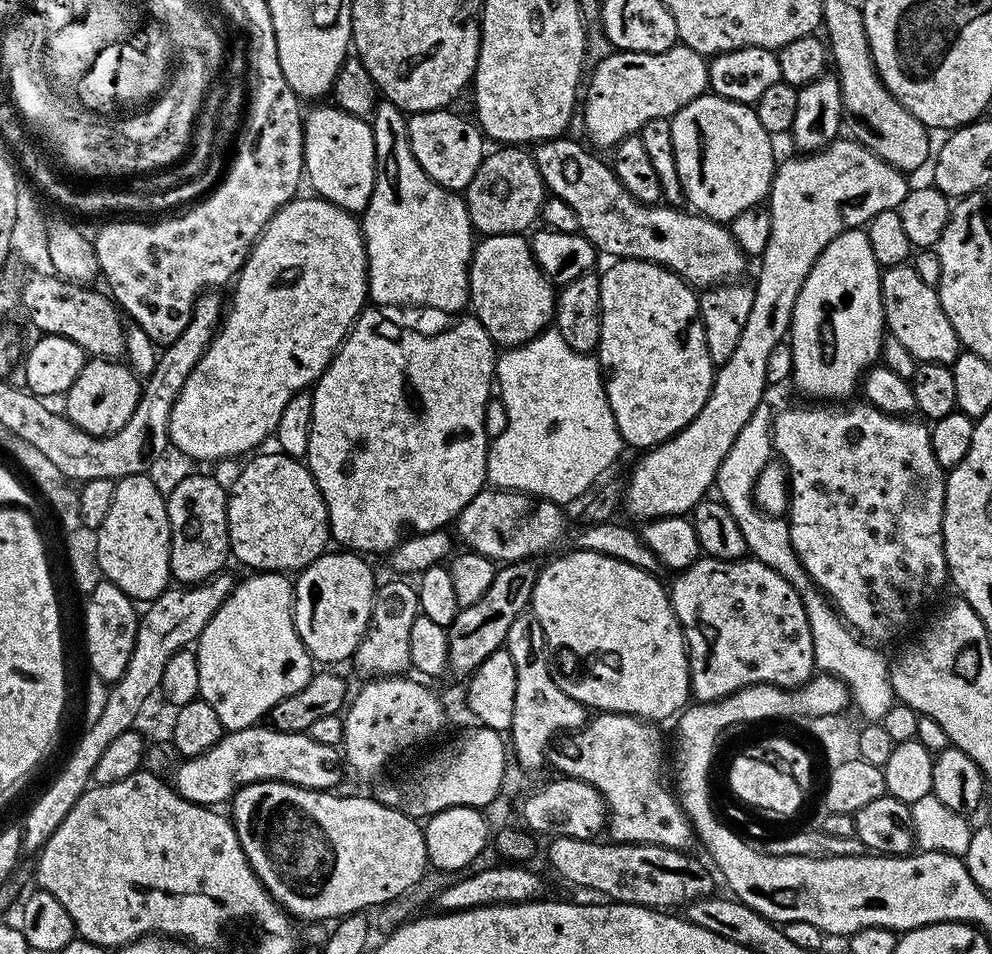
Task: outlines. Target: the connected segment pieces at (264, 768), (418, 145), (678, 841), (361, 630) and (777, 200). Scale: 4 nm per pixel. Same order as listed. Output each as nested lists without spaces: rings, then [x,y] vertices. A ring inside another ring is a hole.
[[[271,726],[228,732],[210,750],[179,762],[174,779],[176,793],[205,806],[220,806],[223,800],[224,803],[231,801],[238,789],[263,780],[281,780],[303,788],[332,790],[346,773],[339,747],[322,746],[322,742],[314,742],[303,732],[286,734]]]
[[[441,110],[439,112],[413,112],[408,116],[408,133],[410,134],[410,146],[414,150],[414,158],[418,158],[418,166],[434,178],[444,188],[463,190],[467,188],[470,178],[478,174],[478,166],[484,161],[486,155],[486,137],[479,127],[471,119],[459,116],[453,110]]]
[[[601,712],[593,715],[584,727],[557,739],[549,747],[546,760],[557,768],[557,773],[574,780],[584,780],[602,794],[606,805],[606,832],[617,844],[653,844],[681,850],[691,849],[694,844],[692,823],[680,808],[673,789],[664,785],[660,771],[664,768],[664,740],[659,727],[639,716],[626,716],[623,712]]]
[[[329,550],[319,556],[294,580],[292,617],[296,629],[313,661],[321,660],[324,666],[336,666],[339,660],[351,661],[368,629],[378,587],[363,555],[352,550],[336,551],[340,552]]]
[[[837,138],[817,152],[793,157],[793,160],[785,164],[783,161],[777,167],[776,175],[772,178],[772,191],[766,197],[770,214],[770,242],[766,242],[766,250],[758,257],[760,273],[754,283],[754,307],[746,317],[746,326],[742,330],[742,338],[738,338],[734,354],[730,354],[730,358],[715,369],[708,401],[700,413],[677,436],[671,436],[665,444],[645,451],[641,455],[644,457],[633,466],[632,473],[626,476],[622,508],[639,522],[661,520],[667,516],[688,516],[692,507],[709,495],[726,454],[730,454],[730,446],[734,446],[734,438],[742,434],[742,426],[750,422],[754,410],[765,403],[764,388],[769,387],[766,358],[770,358],[770,350],[774,350],[774,346],[785,343],[792,327],[794,302],[798,302],[802,282],[806,282],[806,274],[810,274],[818,254],[822,254],[822,250],[826,250],[826,246],[830,246],[830,242],[847,228],[864,228],[874,214],[882,214],[882,210],[891,208],[899,209],[910,187],[909,177],[905,173],[882,162],[882,158],[851,138]]]

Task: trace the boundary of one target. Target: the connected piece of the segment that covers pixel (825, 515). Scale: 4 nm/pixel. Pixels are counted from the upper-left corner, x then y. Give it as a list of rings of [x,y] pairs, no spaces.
[[[816,402],[813,408],[784,408],[775,413],[772,422],[772,447],[782,461],[790,489],[786,519],[794,554],[802,562],[809,580],[832,602],[845,624],[865,641],[884,646],[887,640],[900,636],[912,624],[912,619],[935,598],[940,587],[949,583],[948,563],[944,553],[944,482],[946,469],[934,458],[932,433],[927,423],[916,418],[891,416],[867,402]]]

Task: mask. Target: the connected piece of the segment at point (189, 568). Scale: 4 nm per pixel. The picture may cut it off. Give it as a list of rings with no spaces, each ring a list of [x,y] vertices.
[[[184,476],[172,489],[167,489],[168,521],[170,522],[171,579],[177,585],[201,584],[209,580],[229,563],[228,547],[228,492],[212,476]]]

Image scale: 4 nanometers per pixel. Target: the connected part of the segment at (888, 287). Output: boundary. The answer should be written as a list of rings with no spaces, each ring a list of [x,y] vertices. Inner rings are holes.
[[[911,263],[899,264],[893,268],[883,269],[880,278],[880,297],[884,311],[884,327],[887,335],[898,338],[910,354],[919,363],[938,362],[951,366],[962,351],[958,334],[954,334],[954,326],[950,326],[950,318],[946,318],[946,310],[942,310],[940,293],[936,288],[926,286],[922,278],[918,278],[918,270]]]

